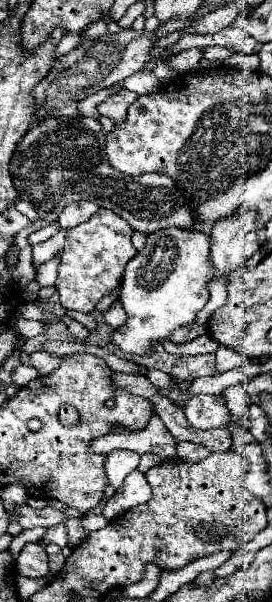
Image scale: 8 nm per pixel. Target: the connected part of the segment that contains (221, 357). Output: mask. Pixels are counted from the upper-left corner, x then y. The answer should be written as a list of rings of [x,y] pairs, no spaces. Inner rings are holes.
[[[219,345],[219,349],[217,349],[215,355],[217,355],[217,371],[219,373],[235,369],[235,367],[241,367],[247,361],[247,357],[243,357],[241,353],[235,353],[233,349],[227,349],[223,345]]]

